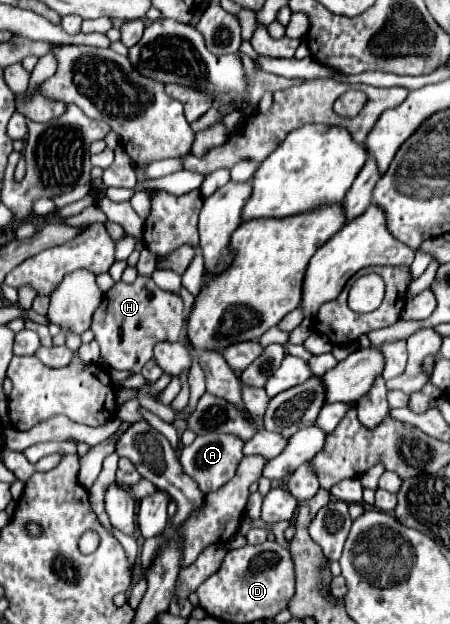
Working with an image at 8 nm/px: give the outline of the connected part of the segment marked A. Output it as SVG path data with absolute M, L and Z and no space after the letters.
M205 433L205 435L199 435L189 447L185 447L181 451L179 461L183 465L183 471L187 471L199 483L199 487L205 493L209 493L209 491L215 491L221 485L225 485L235 475L237 465L243 459L243 445L245 445L245 441L241 437L237 437L237 435Z

